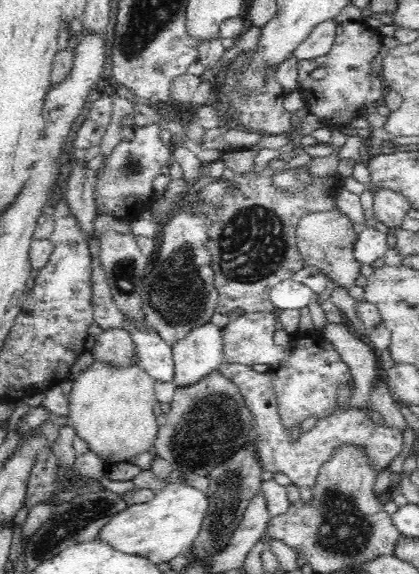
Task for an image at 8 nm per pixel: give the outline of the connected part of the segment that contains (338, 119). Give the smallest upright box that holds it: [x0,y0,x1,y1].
[298,21,387,130]

